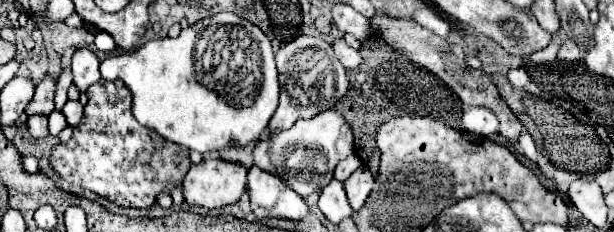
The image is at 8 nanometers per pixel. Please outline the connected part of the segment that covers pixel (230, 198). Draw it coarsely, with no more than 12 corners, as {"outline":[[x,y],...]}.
{"outline":[[209,158],[183,180],[185,202],[235,204],[247,180],[239,162]]}

